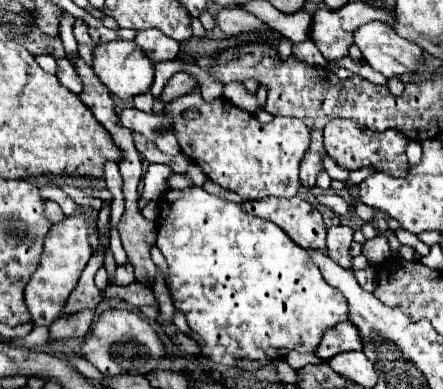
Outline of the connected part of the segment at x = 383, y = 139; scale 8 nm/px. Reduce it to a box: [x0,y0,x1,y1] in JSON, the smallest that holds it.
[323,119,409,177]

